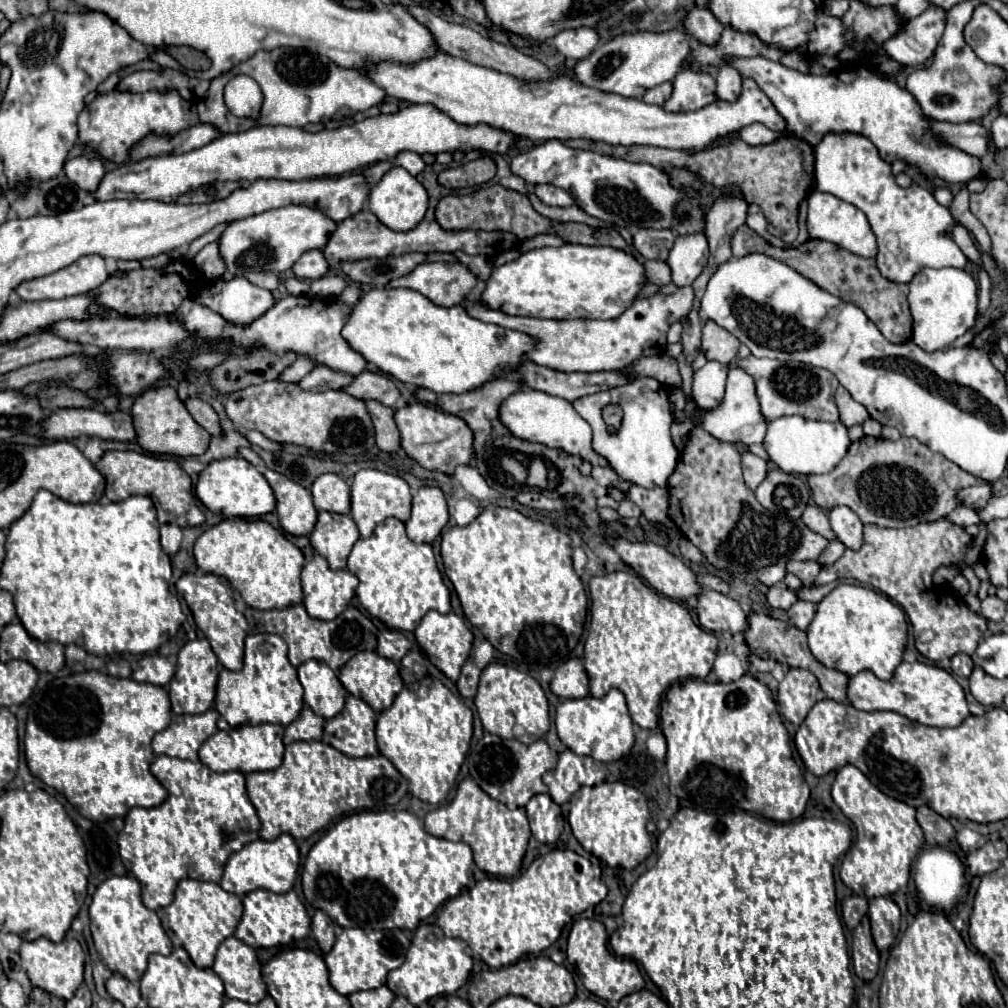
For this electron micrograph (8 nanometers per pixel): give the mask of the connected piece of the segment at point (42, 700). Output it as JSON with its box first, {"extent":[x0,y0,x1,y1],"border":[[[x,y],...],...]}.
{"extent":[25,670,171,822],"border":[[[99,670],[55,678],[45,690],[37,692],[29,704],[25,730],[25,756],[33,776],[55,788],[73,804],[81,816],[103,822],[125,816],[131,808],[153,808],[167,798],[167,790],[149,772],[153,750],[151,738],[165,730],[171,722],[171,702],[167,690],[155,684],[137,682],[133,678],[113,678]]]}

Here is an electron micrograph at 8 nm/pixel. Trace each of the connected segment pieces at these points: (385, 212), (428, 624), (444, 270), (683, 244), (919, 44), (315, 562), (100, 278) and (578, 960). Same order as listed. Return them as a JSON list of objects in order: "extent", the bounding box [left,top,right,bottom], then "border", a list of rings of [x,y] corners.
[{"extent":[369,166,427,230],"border":[[[395,166],[387,170],[383,178],[371,188],[369,210],[391,230],[411,230],[423,220],[427,212],[427,190],[405,168]]]},{"extent":[415,610,473,680],"border":[[[435,610],[427,612],[421,620],[421,624],[415,630],[415,638],[419,642],[419,646],[425,650],[427,658],[431,660],[431,664],[435,664],[449,680],[457,680],[463,662],[469,658],[471,652],[471,644],[473,644],[473,632],[467,628],[465,620],[461,616],[457,616],[455,612],[449,614],[439,614]]]},{"extent":[389,262,477,306],"border":[[[423,262],[409,274],[389,282],[391,288],[411,288],[437,306],[457,306],[477,284],[477,276],[461,262]]]},{"extent":[667,234,709,286],"border":[[[705,234],[677,236],[675,246],[667,258],[673,282],[677,286],[689,286],[707,266],[709,248]]]},{"extent":[883,6,947,66],"border":[[[931,6],[921,16],[907,20],[907,26],[903,28],[903,34],[897,34],[895,38],[887,40],[883,48],[887,54],[903,64],[903,66],[917,66],[929,60],[943,36],[947,22],[947,14],[943,8]]]},{"extent":[301,554,359,620],"border":[[[313,554],[313,558],[305,564],[301,572],[301,584],[307,614],[311,618],[331,620],[347,608],[347,604],[355,596],[359,580],[347,568],[331,570],[323,556]]]},{"extent":[17,254,109,300],"border":[[[97,254],[83,256],[67,268],[49,276],[21,282],[17,294],[21,300],[59,300],[75,294],[87,294],[109,278],[105,260]]]},{"extent":[567,920,643,1000],"border":[[[577,920],[569,934],[569,946],[567,946],[567,958],[573,962],[573,966],[579,972],[579,978],[583,986],[603,998],[603,1000],[621,1000],[627,994],[643,990],[643,976],[633,960],[617,960],[609,948],[607,948],[607,932],[605,926],[599,920]]]}]

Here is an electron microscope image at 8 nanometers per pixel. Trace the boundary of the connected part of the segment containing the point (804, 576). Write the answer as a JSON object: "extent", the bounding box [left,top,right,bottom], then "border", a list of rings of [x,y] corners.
{"extent":[787,560,821,586],"border":[[[791,560],[791,562],[787,562],[787,570],[789,570],[791,574],[799,576],[799,578],[803,580],[803,586],[813,586],[813,580],[815,580],[815,576],[819,574],[821,566],[819,566],[819,562],[815,562],[815,560],[809,560],[809,562]]]}

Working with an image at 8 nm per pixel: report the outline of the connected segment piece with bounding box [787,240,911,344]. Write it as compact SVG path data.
M807 240L799 248L795 248L795 264L787 266L801 272L823 290L843 298L845 302L853 302L855 306L859 306L867 314L867 318L875 322L875 326L889 342L899 344L911 338L911 314L907 306L909 284L897 284L893 280L883 278L875 266L875 258L851 254L825 240Z

